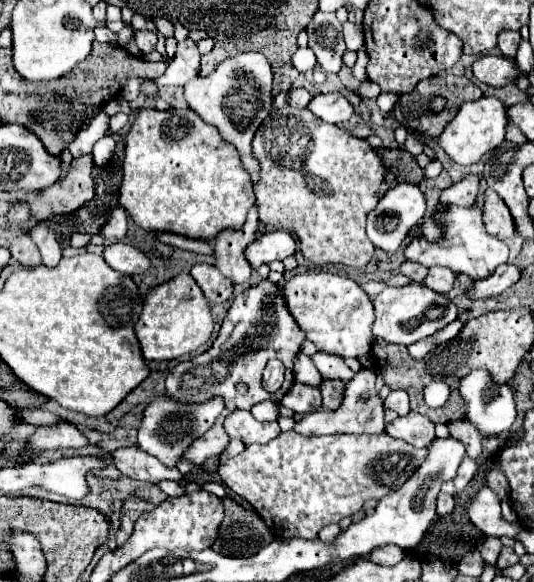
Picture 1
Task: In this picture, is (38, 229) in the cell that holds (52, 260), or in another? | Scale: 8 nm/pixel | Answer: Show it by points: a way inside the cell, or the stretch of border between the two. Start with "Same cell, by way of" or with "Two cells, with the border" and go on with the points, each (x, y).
Same cell, by way of (42, 245)

